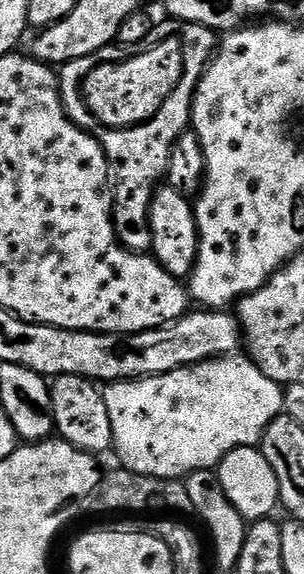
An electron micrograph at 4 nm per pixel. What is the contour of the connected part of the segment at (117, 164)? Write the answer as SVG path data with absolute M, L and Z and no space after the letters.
M174 18L162 20L166 28L155 23L149 36L152 44L158 44L169 36L180 37L183 42L183 77L174 93L160 106L154 117L131 128L99 127L96 135L106 152L112 169L114 190L114 235L117 243L123 244L132 252L149 253L152 234L150 233L150 203L156 189L166 180L166 171L170 165L170 152L175 142L191 127L194 115L194 93L205 72L207 64L214 58L220 43L215 29L199 24L182 24Z

